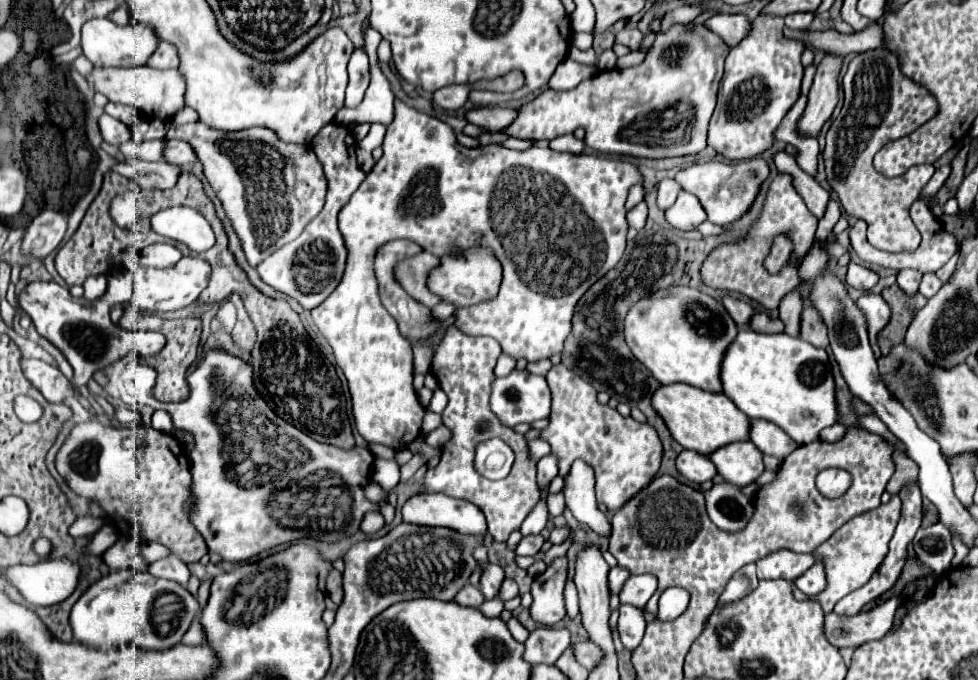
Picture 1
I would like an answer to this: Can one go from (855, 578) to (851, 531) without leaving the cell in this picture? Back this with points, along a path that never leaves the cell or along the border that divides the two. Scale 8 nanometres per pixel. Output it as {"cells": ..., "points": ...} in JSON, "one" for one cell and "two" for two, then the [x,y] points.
{"cells":"one","points":[[850,554]]}

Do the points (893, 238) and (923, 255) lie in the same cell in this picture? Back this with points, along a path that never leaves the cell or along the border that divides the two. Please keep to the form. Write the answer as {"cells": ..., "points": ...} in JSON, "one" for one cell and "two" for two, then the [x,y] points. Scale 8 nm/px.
{"cells":"two","points":[[858,219],[866,221],[866,236],[873,247],[893,253],[915,251],[919,247],[922,237],[911,219],[910,208],[915,201],[921,199]]}

